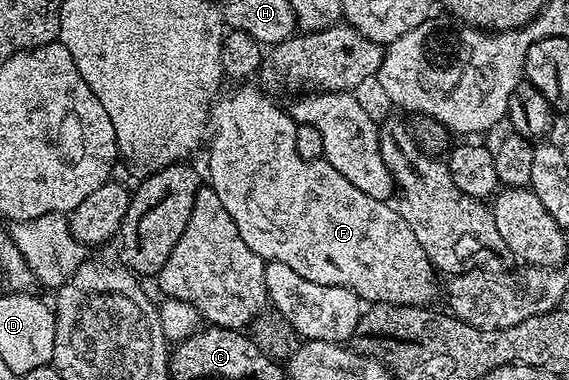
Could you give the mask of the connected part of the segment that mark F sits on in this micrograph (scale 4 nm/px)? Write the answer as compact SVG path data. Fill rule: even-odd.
M247 86L236 87L239 89L229 93L228 96L220 95L212 107L209 117L211 149L207 152L207 176L211 179L208 180L209 186L217 194L217 198L221 198L221 206L225 206L225 210L229 210L229 218L233 218L233 222L237 222L237 230L241 234L241 238L245 238L245 246L249 246L249 250L253 250L253 254L257 254L265 262L269 260L285 262L285 266L297 270L297 274L301 274L301 278L309 278L309 282L321 282L321 286L345 286L371 304L434 305L436 303L435 295L438 292L440 295L441 292L441 284L439 288L438 282L435 281L436 269L425 254L425 250L421 250L421 242L417 242L417 234L413 234L413 230L409 230L409 222L405 222L398 207L392 206L386 200L369 198L369 194L357 190L357 186L353 186L353 182L347 181L339 171L333 170L333 166L327 160L322 158L306 160L299 153L299 136L294 132L296 129L293 127L290 115L284 109L282 112L269 97L262 96L253 88L243 87Z

